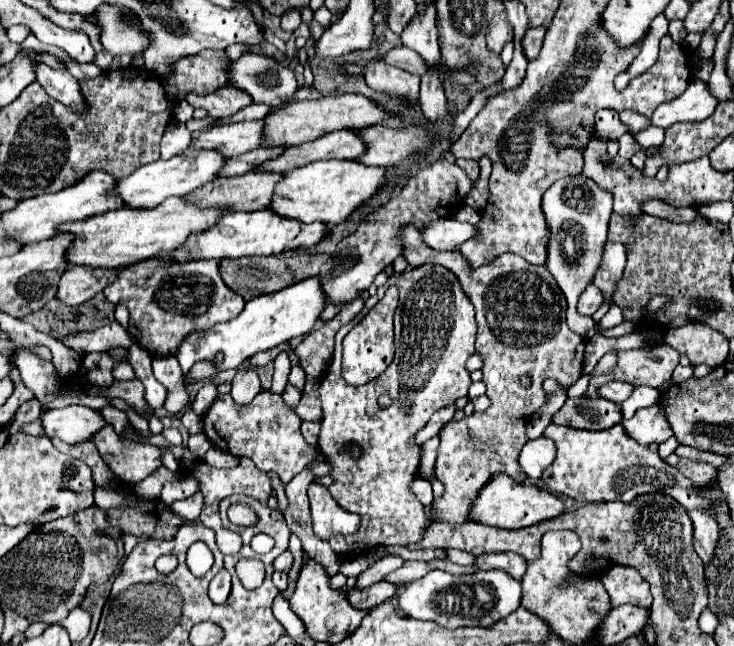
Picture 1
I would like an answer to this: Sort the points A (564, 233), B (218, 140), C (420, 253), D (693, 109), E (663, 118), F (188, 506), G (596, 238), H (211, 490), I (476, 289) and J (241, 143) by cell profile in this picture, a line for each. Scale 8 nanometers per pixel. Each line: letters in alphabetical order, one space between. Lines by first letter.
A G
B J
C I
D E
F
H

